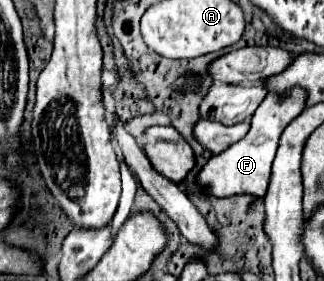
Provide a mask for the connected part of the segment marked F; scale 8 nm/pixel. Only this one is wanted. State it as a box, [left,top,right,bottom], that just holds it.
[197,93,305,197]

